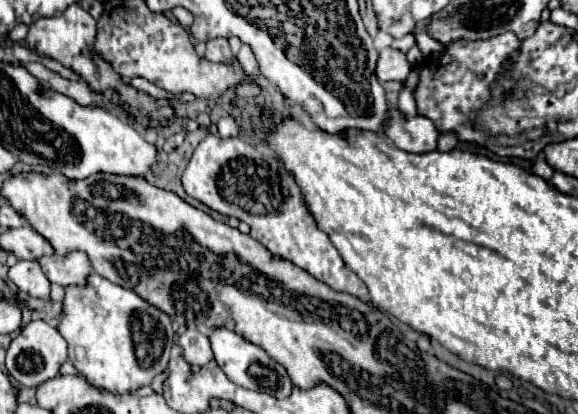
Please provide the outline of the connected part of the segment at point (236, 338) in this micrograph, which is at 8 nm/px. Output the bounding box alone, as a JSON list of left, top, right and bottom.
[211,329,293,397]

